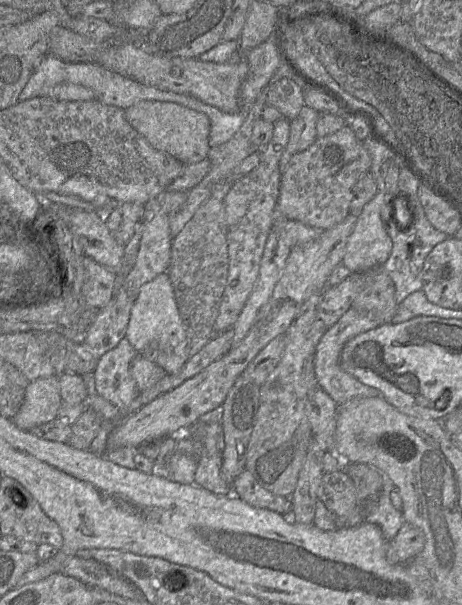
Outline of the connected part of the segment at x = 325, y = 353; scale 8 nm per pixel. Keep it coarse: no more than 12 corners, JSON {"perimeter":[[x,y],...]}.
{"perimeter":[[354,308],[319,339],[318,386],[338,406],[380,396],[340,366],[345,344],[379,322]]}

